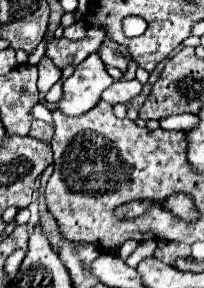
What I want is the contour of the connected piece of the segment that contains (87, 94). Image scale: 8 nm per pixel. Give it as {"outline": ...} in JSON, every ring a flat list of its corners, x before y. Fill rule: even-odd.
{"outline":[[91,52,77,68,75,72,63,82,63,96,57,104,43,105,50,111,61,110,67,116,79,116,87,110,91,110,99,100,103,90,107,90,113,84,113,78,109,76,99,52]]}

